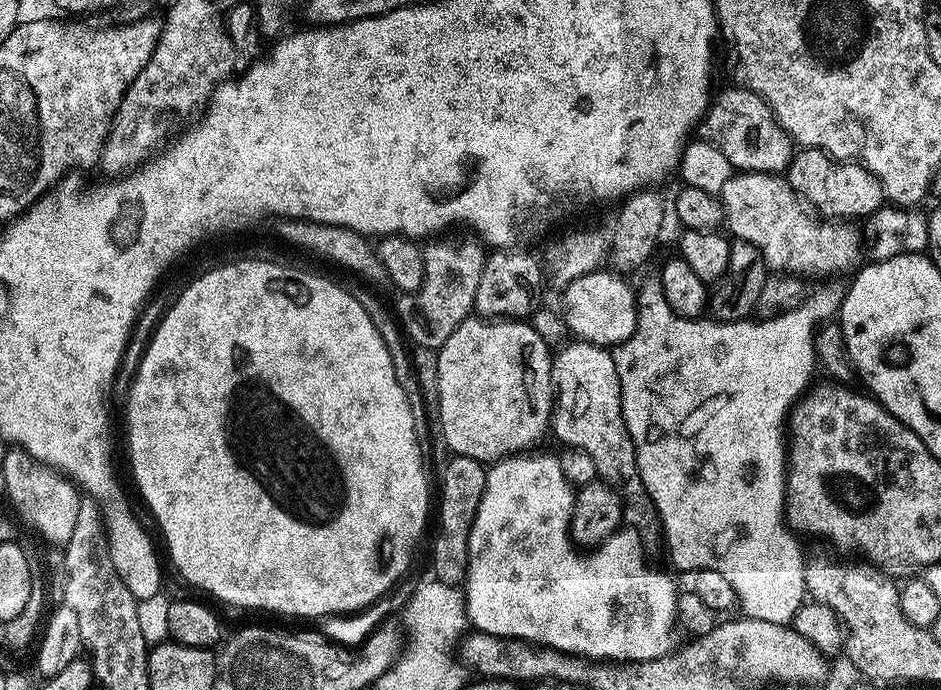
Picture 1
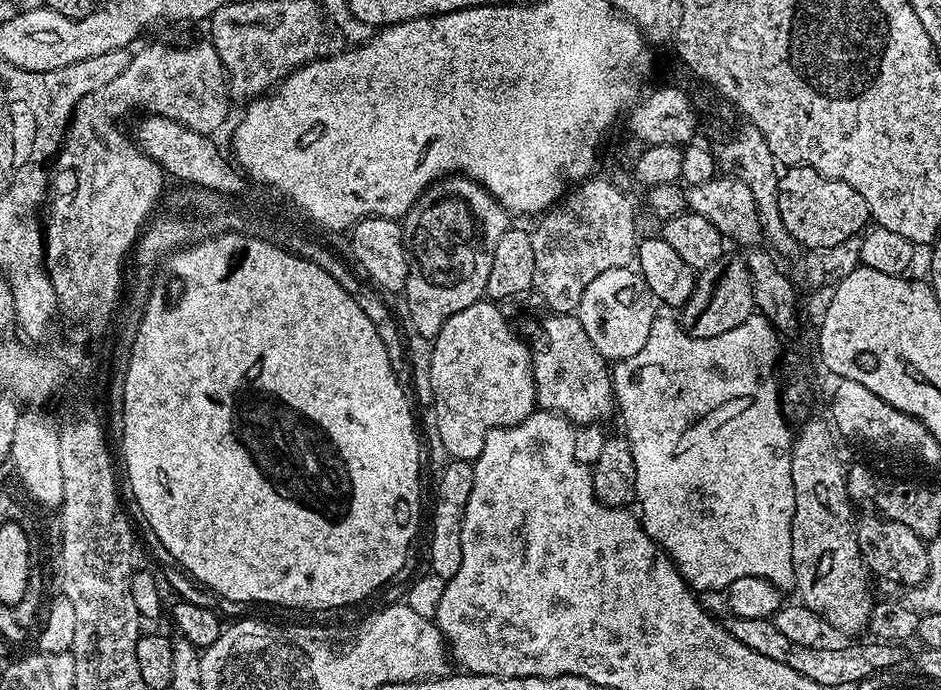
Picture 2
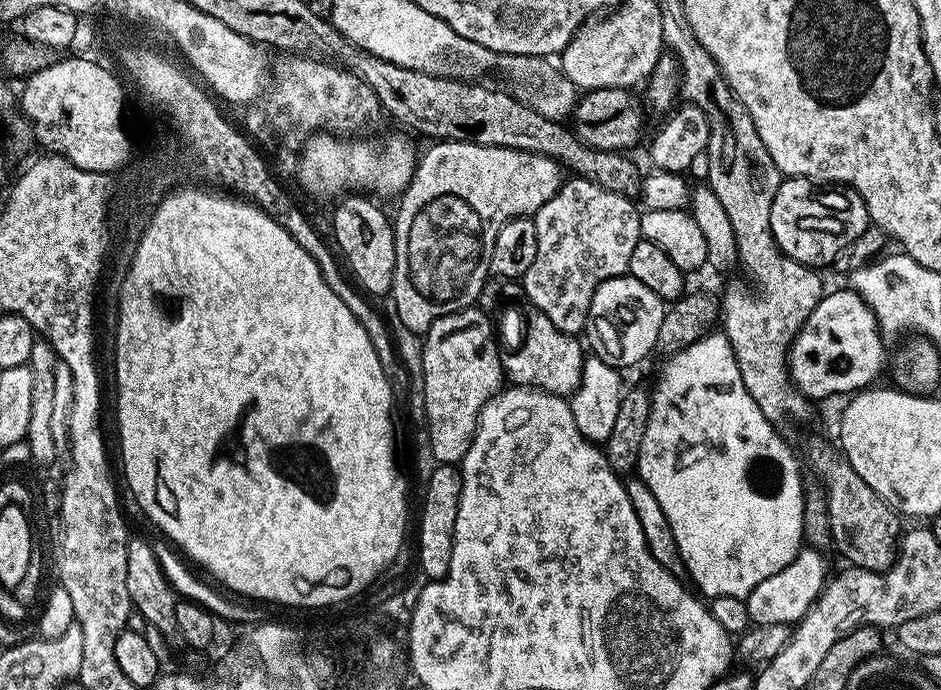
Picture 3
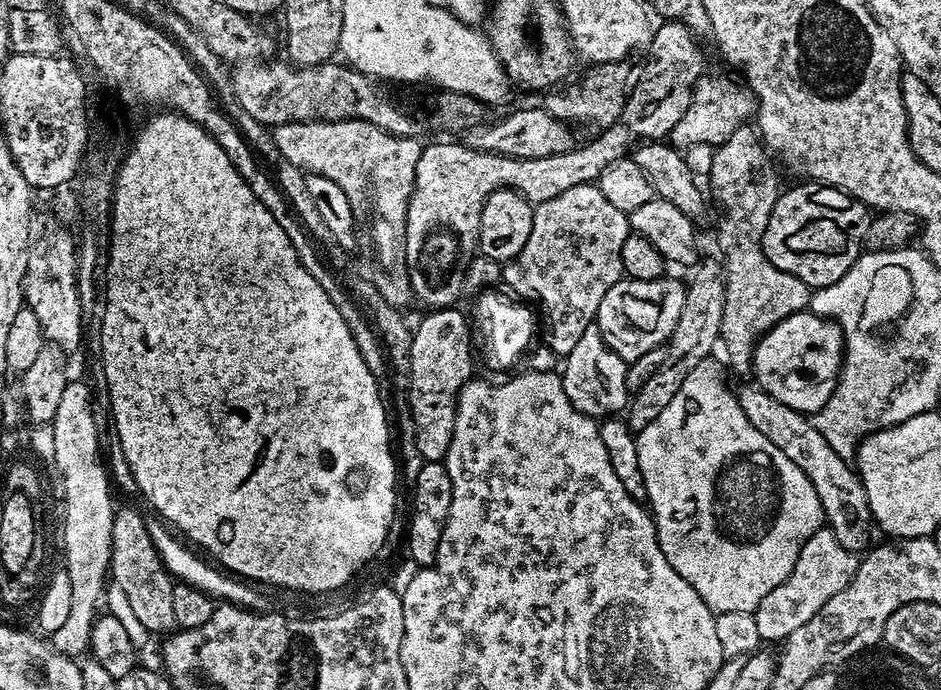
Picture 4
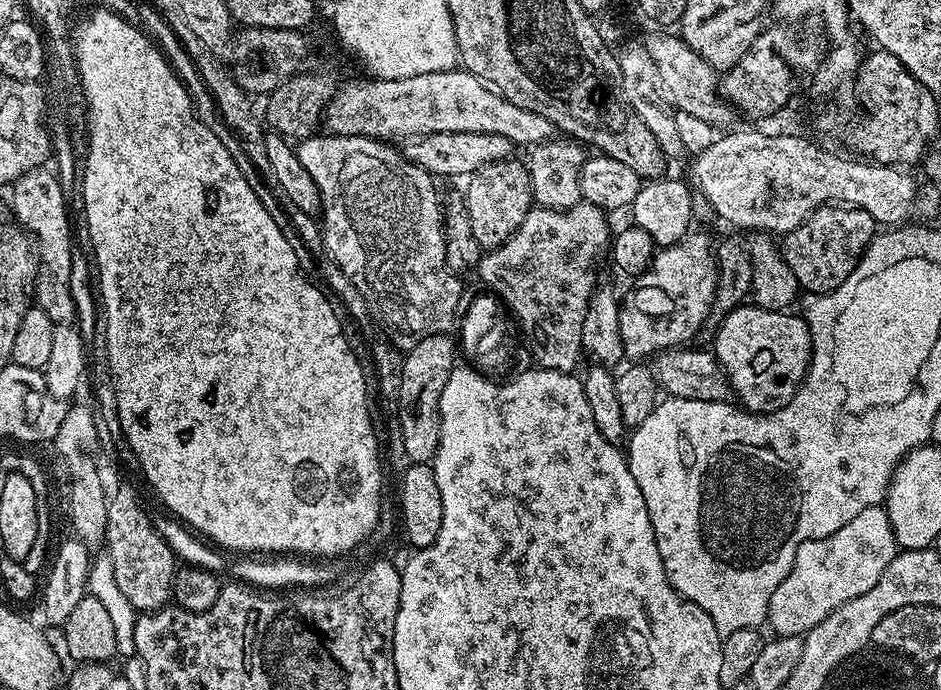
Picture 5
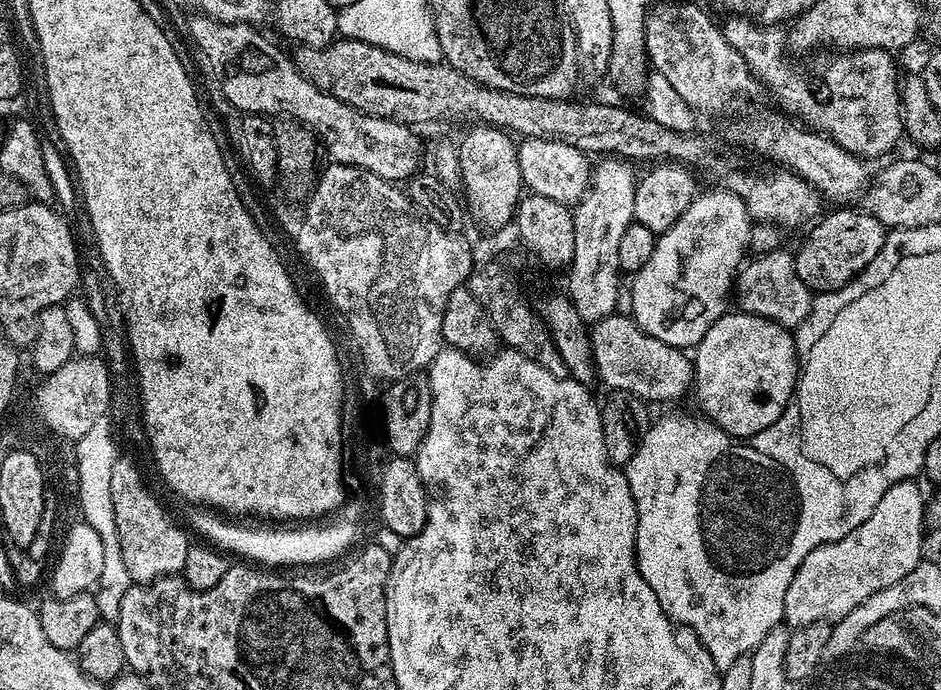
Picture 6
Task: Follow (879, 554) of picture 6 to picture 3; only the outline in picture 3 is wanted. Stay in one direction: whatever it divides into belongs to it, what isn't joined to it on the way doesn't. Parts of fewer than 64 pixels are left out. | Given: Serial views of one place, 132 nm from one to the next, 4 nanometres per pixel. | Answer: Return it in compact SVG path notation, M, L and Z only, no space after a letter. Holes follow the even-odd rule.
M811 546L801 547L790 566L778 570L778 574L770 574L763 582L758 582L754 590L746 598L748 613L753 625L786 624L795 626L815 604L824 585L829 579L828 564L824 561L825 553Z

